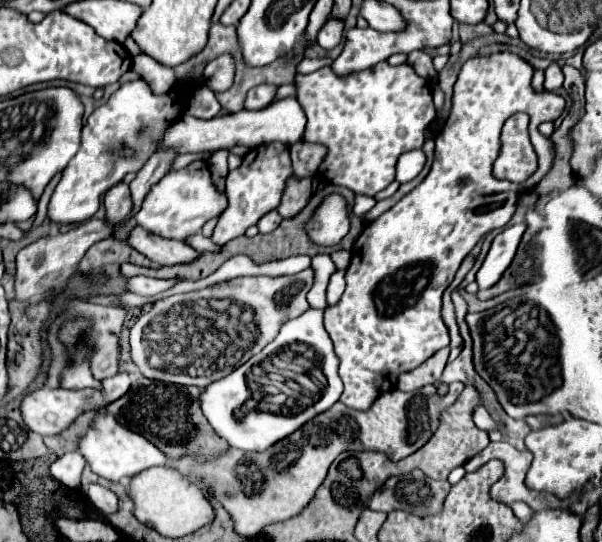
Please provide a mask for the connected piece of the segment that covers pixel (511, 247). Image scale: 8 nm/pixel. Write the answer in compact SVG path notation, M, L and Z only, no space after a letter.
M512 225L494 237L488 255L476 273L476 283L480 289L488 289L488 287L496 285L496 281L500 281L502 273L508 269L508 265L514 259L514 253L518 249L524 229L526 229L526 225L524 227Z

